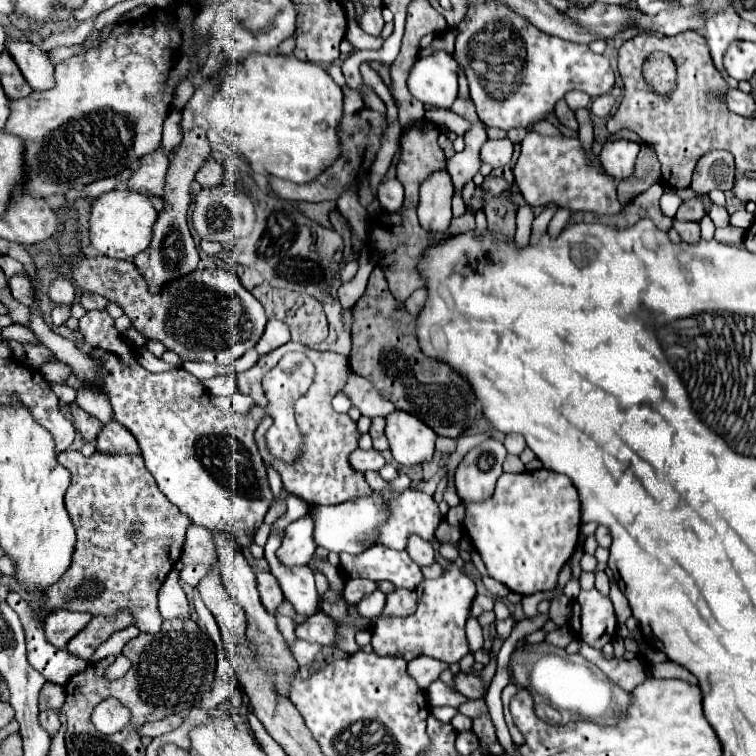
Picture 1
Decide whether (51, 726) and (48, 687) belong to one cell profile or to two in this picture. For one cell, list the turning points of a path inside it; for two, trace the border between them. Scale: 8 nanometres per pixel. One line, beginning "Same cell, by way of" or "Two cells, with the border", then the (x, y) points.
Two cells, with the border (40, 712), (48, 711), (49, 709), (59, 711)

